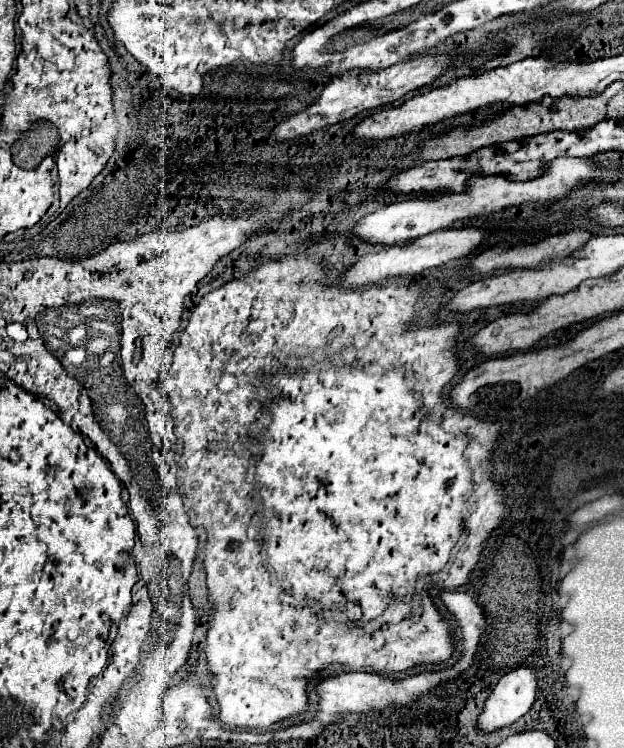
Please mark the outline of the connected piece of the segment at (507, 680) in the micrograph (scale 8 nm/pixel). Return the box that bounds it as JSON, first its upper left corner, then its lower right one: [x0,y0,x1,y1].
[478,666,536,732]

